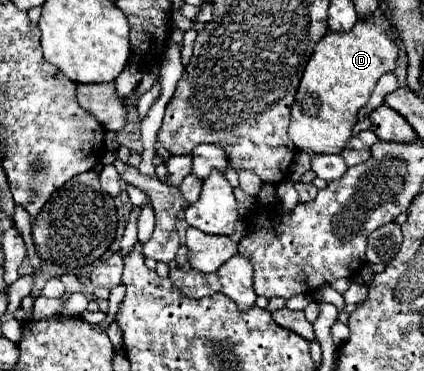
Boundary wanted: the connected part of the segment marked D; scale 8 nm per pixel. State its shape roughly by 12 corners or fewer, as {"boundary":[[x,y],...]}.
{"boundary":[[384,17],[332,33],[308,61],[288,135],[342,153],[396,67]]}

